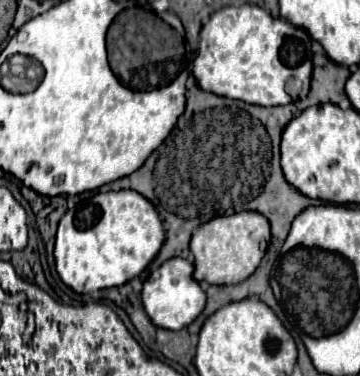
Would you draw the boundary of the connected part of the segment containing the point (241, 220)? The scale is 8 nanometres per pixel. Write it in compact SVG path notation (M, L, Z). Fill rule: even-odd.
M239 212L231 216L219 216L207 222L193 234L191 238L191 254L195 272L193 278L197 282L209 284L239 284L247 280L255 268L259 266L267 244L269 244L269 220L259 212Z

